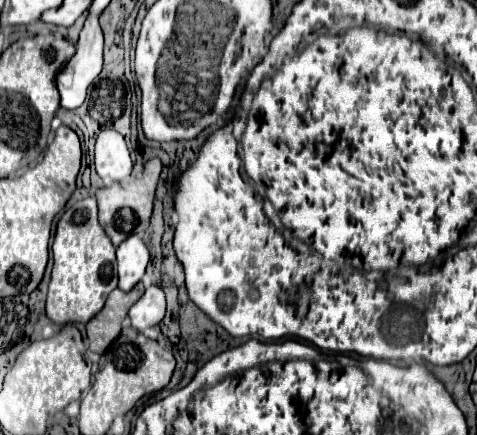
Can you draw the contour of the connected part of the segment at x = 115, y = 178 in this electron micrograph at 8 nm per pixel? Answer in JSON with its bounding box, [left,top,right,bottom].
[96,130,132,182]

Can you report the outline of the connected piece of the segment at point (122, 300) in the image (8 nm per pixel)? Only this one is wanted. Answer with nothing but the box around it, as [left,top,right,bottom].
[86,284,144,354]

